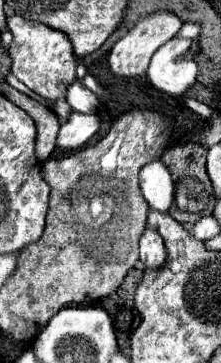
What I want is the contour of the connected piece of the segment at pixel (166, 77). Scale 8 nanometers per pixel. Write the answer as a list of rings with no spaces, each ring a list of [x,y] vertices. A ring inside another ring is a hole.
[[[173,37],[155,51],[147,69],[147,79],[157,91],[181,97],[197,81],[197,63],[187,55],[189,47],[189,39]]]

